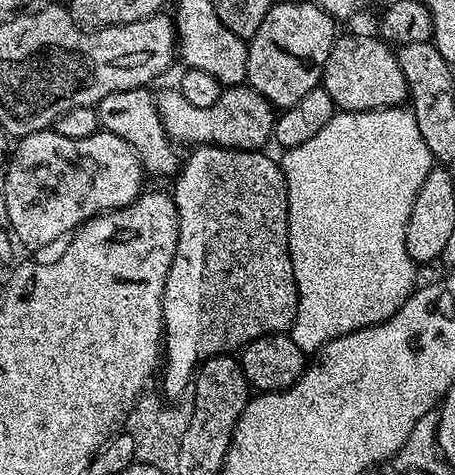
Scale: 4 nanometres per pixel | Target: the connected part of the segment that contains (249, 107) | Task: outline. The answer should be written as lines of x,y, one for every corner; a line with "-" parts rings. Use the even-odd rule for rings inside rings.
249,85
228,86
223,89
221,96
217,96
214,104
209,108
193,108
189,100
177,88
158,91
157,109
159,112
159,125
162,126
164,134
172,143
184,142
187,148
197,146
224,146
226,150
257,150
262,151
266,142
272,141
275,132
275,120
277,117
276,107
265,100
253,87

